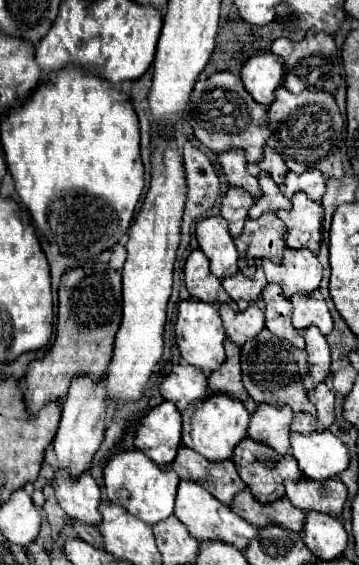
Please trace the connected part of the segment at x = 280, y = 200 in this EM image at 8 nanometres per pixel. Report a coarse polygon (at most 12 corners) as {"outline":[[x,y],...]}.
{"outline":[[260,173],[262,199],[248,211],[258,219],[266,211],[292,209],[278,185]]}

